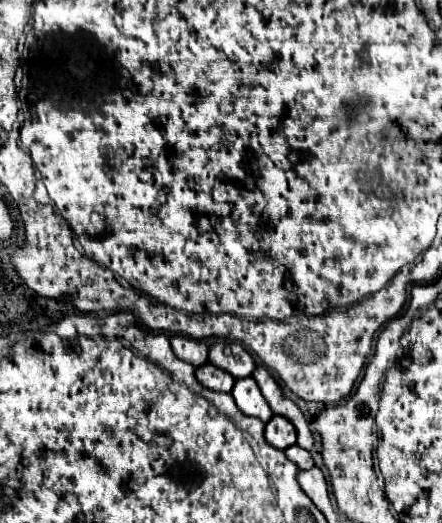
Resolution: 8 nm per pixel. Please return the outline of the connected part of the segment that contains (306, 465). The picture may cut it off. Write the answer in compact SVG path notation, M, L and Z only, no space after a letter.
M293 445L293 447L285 449L285 453L287 453L287 457L289 457L293 463L297 463L299 469L311 469L311 467L313 467L313 457L311 457L311 453L305 451L305 449L301 449L299 445Z

